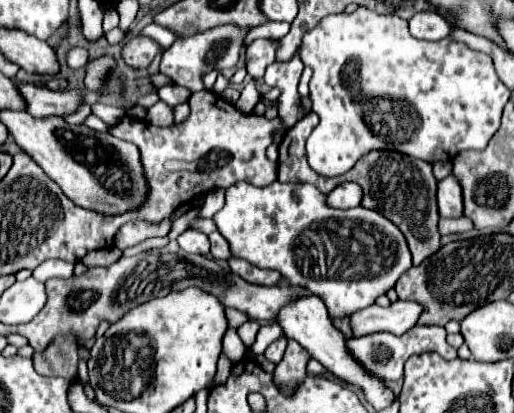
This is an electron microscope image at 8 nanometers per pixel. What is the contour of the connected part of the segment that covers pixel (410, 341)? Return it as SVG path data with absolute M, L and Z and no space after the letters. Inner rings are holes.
M420 324L402 336L394 336L390 332L378 332L378 334L368 334L366 342L364 338L354 336L348 340L348 350L350 354L354 354L354 358L358 358L358 362L362 362L362 366L366 366L366 370L378 374L378 378L382 378L384 382L400 380L404 376L404 362L412 354L422 354L430 350L430 352L438 352L446 360L456 358L456 348L452 348L446 342L446 330L442 326L420 326Z

